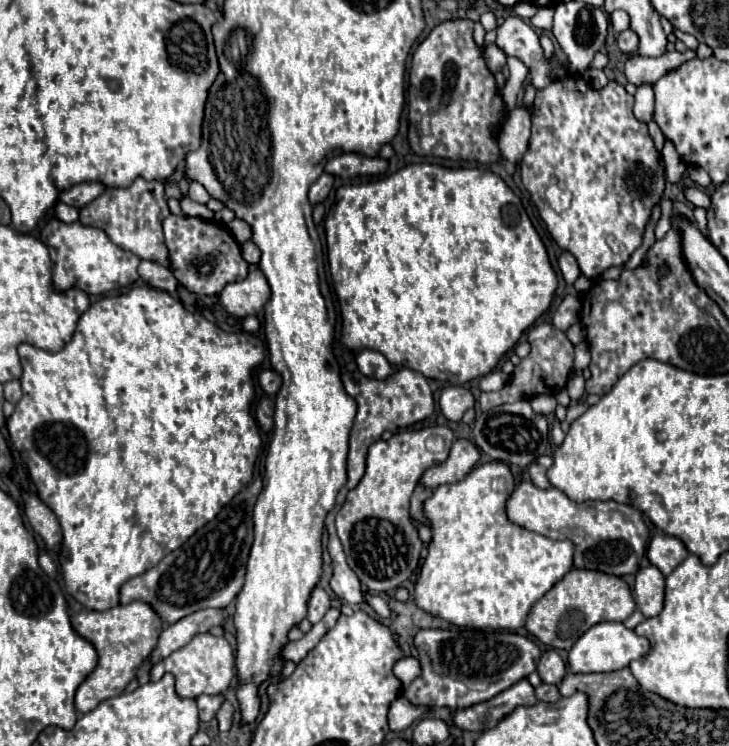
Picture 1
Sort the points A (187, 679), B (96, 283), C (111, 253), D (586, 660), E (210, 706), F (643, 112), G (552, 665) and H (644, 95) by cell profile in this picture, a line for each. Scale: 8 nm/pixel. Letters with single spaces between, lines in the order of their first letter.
A
B C
D
E
F H
G

